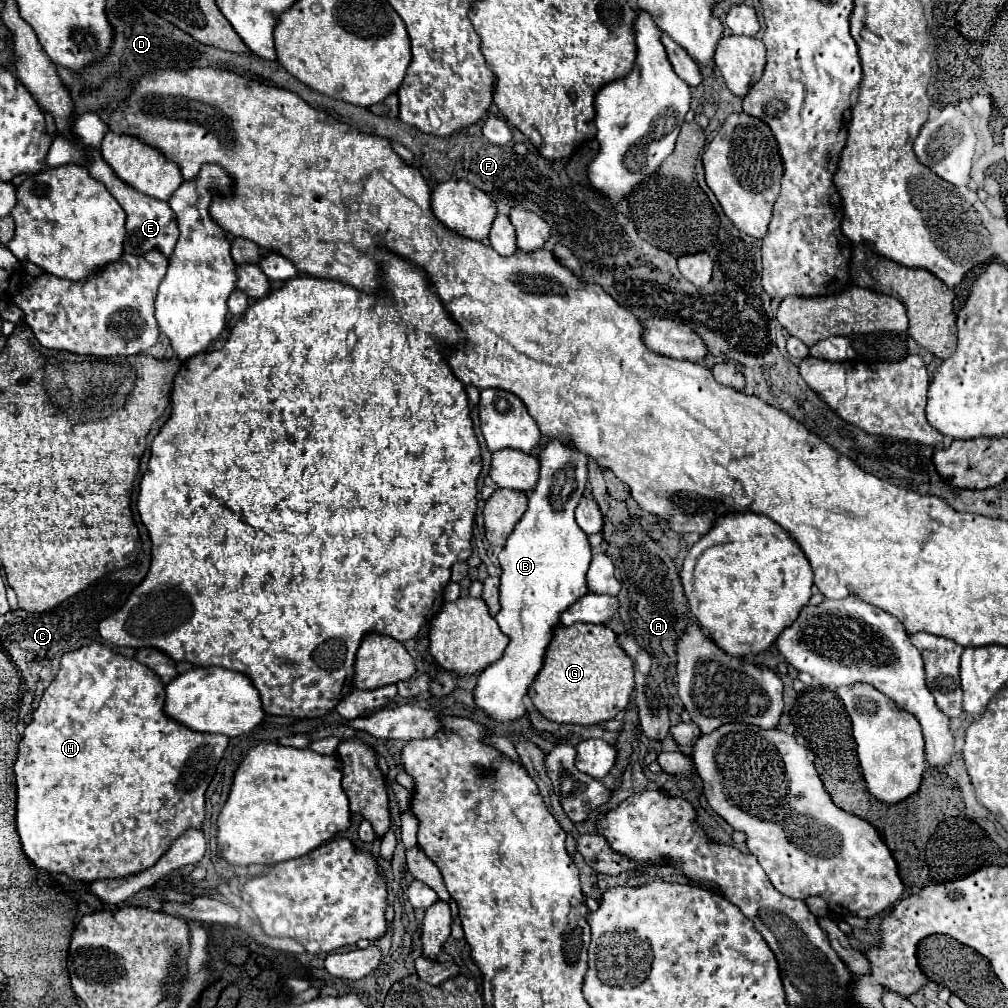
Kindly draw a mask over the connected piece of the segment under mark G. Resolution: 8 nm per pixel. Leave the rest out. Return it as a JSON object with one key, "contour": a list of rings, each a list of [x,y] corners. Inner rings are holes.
{"contour":[[[573,624],[569,628],[557,626],[557,638],[553,638],[553,646],[549,646],[549,654],[545,654],[545,666],[537,676],[535,686],[529,688],[529,698],[533,706],[547,718],[559,724],[581,724],[581,726],[597,726],[607,720],[613,720],[631,700],[635,690],[633,682],[633,660],[617,642],[617,634],[607,626],[597,624]]]}

